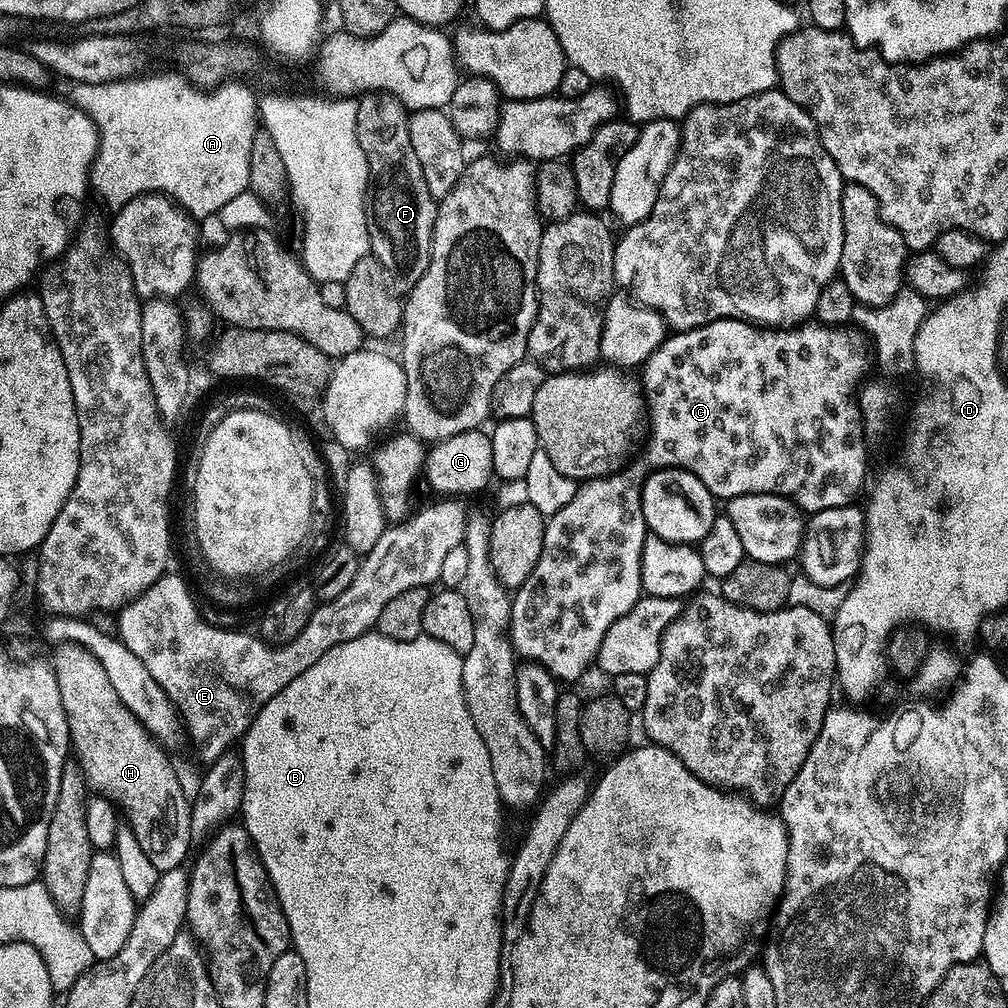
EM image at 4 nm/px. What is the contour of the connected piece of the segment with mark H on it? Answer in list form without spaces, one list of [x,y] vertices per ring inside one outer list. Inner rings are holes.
[[[60,646],[53,652],[50,667],[56,675],[58,694],[62,694],[68,738],[89,789],[107,796],[121,808],[126,823],[134,830],[134,838],[138,838],[146,858],[160,873],[181,867],[183,860],[189,859],[188,847],[194,843],[190,830],[192,809],[167,754],[114,694],[106,670],[93,655],[71,646]]]

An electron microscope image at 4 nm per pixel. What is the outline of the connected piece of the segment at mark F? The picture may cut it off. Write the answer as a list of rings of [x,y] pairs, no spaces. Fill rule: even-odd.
[[[365,92],[356,100],[357,138],[365,151],[369,164],[369,182],[367,191],[367,214],[371,255],[387,268],[388,275],[401,289],[410,290],[426,274],[432,249],[432,231],[436,221],[436,199],[426,186],[426,174],[422,174],[422,165],[418,163],[418,154],[410,143],[409,109],[396,96],[388,92]]]

